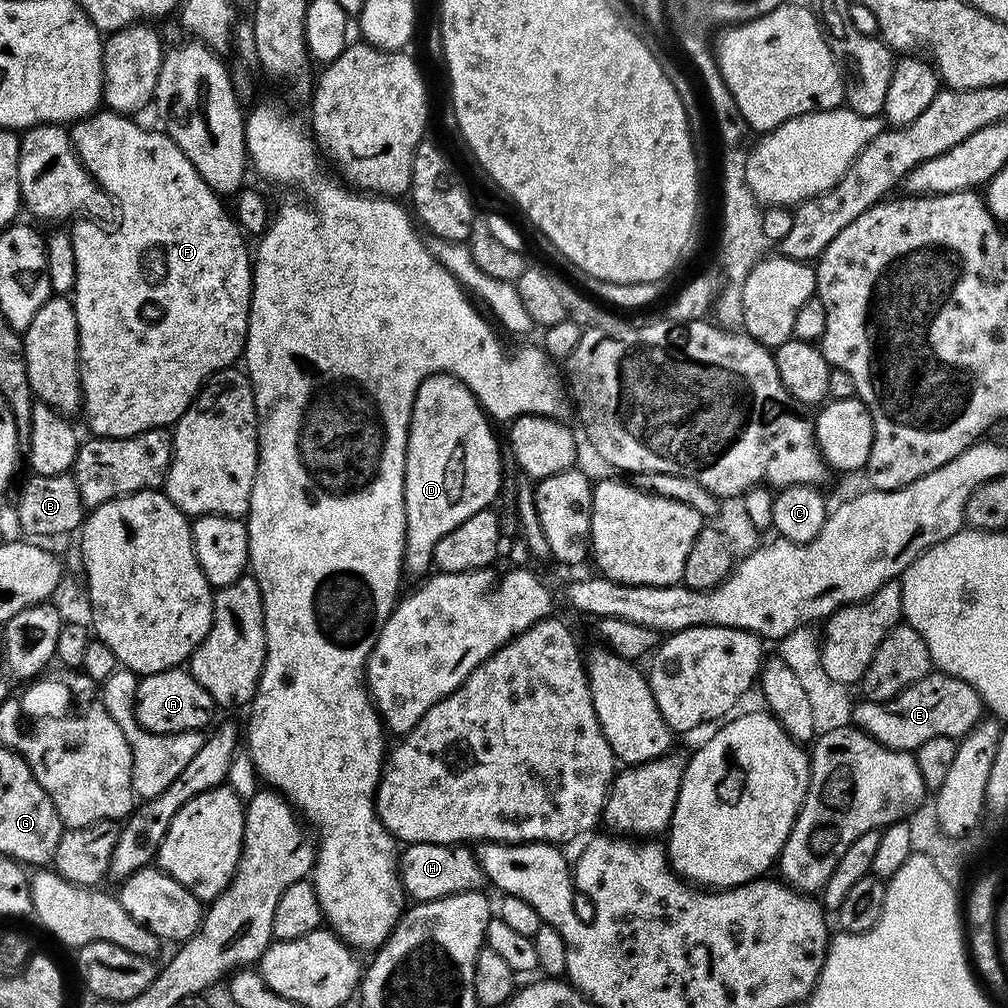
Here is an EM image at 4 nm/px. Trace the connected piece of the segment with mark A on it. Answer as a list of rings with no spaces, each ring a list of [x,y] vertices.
[[[183,667],[139,677],[136,686],[136,717],[146,730],[163,733],[198,732],[213,723],[212,711],[214,705],[210,694],[206,694],[206,690],[202,690],[202,686],[198,686],[192,677],[191,671]]]

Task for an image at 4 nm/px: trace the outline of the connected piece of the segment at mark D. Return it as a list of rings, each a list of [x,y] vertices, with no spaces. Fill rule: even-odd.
[[[435,372],[418,386],[410,414],[404,471],[404,570],[409,577],[423,577],[433,567],[434,546],[454,526],[462,526],[470,514],[495,505],[504,468],[500,465],[500,444],[491,426],[480,401],[457,376]]]

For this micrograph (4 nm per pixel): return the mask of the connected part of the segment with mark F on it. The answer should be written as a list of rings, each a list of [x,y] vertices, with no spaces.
[[[100,110],[95,114],[86,116],[82,120],[75,121],[70,128],[70,137],[72,145],[76,148],[76,153],[80,161],[84,163],[84,169],[93,176],[97,184],[108,193],[109,197],[120,207],[120,225],[113,232],[107,232],[103,228],[103,223],[93,222],[88,218],[80,218],[71,225],[72,245],[74,246],[74,266],[76,267],[76,287],[74,289],[74,303],[76,305],[76,317],[78,318],[78,342],[80,343],[80,395],[82,397],[82,417],[88,423],[89,433],[92,436],[105,436],[106,438],[126,438],[133,436],[139,432],[145,432],[151,428],[168,428],[175,425],[180,415],[192,405],[196,399],[197,392],[200,391],[202,385],[207,381],[208,377],[215,372],[221,372],[223,368],[235,365],[241,359],[244,351],[244,339],[248,337],[248,311],[250,310],[250,302],[252,301],[252,262],[253,257],[250,255],[250,244],[246,239],[245,233],[241,232],[239,224],[236,223],[233,213],[224,209],[225,201],[213,192],[210,186],[206,186],[206,182],[198,174],[198,170],[194,170],[194,166],[190,162],[190,158],[186,158],[186,154],[182,154],[182,150],[178,150],[178,146],[168,137],[167,132],[152,128],[143,128],[140,124],[135,124],[133,117],[128,114],[121,114],[111,110]]]

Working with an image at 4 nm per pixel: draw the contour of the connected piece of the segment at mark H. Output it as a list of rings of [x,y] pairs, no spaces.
[[[409,844],[399,853],[398,867],[400,885],[416,902],[446,898],[450,894],[479,892],[486,884],[475,851],[462,844]]]

